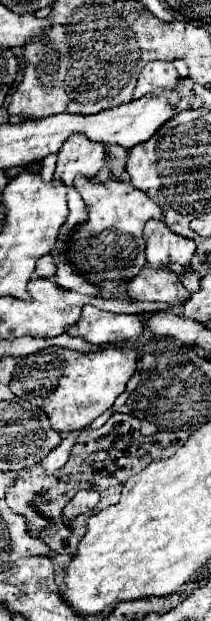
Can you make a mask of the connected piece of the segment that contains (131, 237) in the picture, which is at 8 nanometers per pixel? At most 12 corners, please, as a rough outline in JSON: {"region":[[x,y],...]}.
{"region":[[76,179],[88,223],[68,257],[108,291],[146,263],[162,207],[130,181]]}

